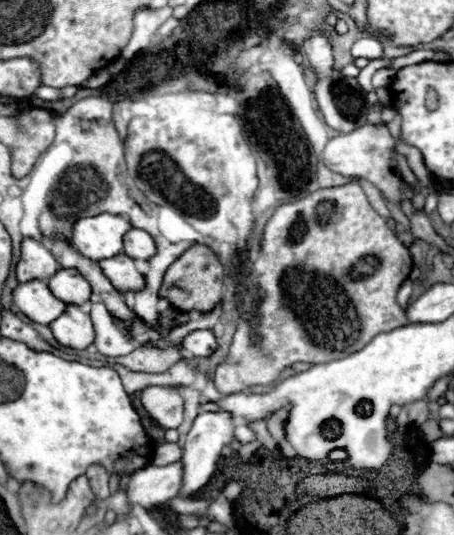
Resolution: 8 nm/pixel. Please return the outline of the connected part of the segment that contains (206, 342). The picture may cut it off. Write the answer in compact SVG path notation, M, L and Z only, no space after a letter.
M209 329L193 331L183 339L183 347L195 357L211 357L211 353L217 349L217 339L215 333Z

